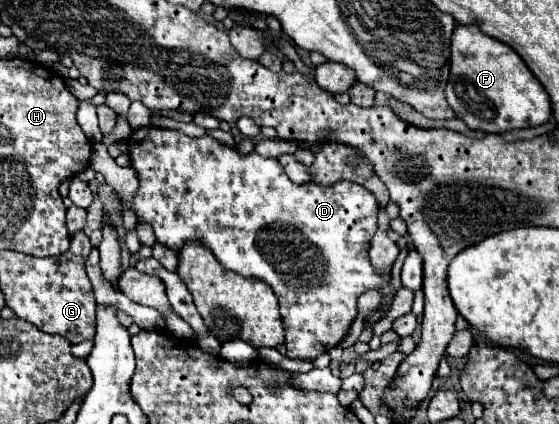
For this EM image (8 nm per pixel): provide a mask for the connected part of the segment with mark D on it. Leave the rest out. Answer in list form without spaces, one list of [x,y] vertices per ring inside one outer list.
[[[142,127],[142,129],[136,129],[132,131],[132,135],[128,137],[128,157],[130,157],[130,167],[136,171],[138,175],[138,181],[140,181],[140,187],[138,191],[134,193],[134,197],[130,201],[122,199],[118,193],[114,193],[112,201],[120,205],[120,213],[124,215],[126,207],[138,217],[138,221],[142,223],[150,223],[152,229],[154,229],[154,235],[156,235],[156,241],[164,247],[170,247],[172,251],[180,251],[184,247],[184,243],[188,241],[196,241],[196,243],[204,243],[212,255],[218,259],[218,263],[228,269],[228,271],[234,271],[242,277],[250,277],[250,279],[258,279],[258,281],[264,281],[272,287],[274,295],[278,297],[280,301],[280,315],[282,315],[282,323],[284,323],[284,331],[286,331],[286,349],[288,349],[288,357],[290,359],[316,359],[318,355],[330,351],[332,347],[340,345],[340,341],[346,337],[352,321],[356,319],[358,315],[358,297],[368,291],[368,289],[378,289],[382,293],[382,303],[388,303],[388,308],[384,310],[383,316],[386,315],[395,293],[390,285],[391,275],[378,275],[374,271],[374,267],[370,265],[370,259],[368,259],[368,247],[370,247],[370,239],[378,227],[378,201],[374,197],[372,191],[368,191],[366,187],[358,185],[358,183],[352,183],[352,181],[338,181],[334,185],[316,185],[316,183],[304,183],[304,185],[296,185],[290,181],[290,177],[284,173],[282,165],[278,163],[278,159],[266,159],[266,157],[260,157],[256,151],[252,151],[250,155],[242,155],[238,153],[236,149],[228,147],[228,145],[222,145],[220,141],[216,141],[214,137],[210,135],[204,135],[204,137],[188,137],[180,131],[174,131],[174,129],[160,129],[160,127]]]

